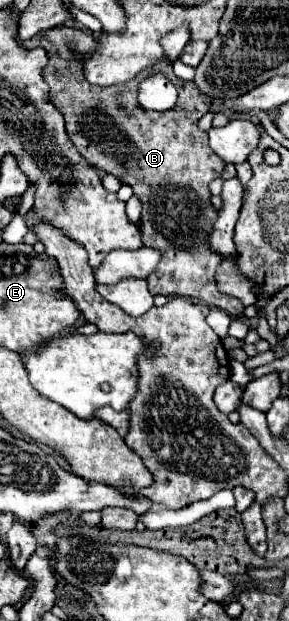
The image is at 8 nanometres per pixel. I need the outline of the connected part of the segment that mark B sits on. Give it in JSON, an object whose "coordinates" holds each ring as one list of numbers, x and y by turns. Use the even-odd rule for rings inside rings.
{"coordinates":[[57,27,41,31,31,39,17,35,17,43,25,49,43,47,47,51,49,61,41,75,49,85,51,103,63,113,67,135,79,153,93,167,129,185,141,199,141,241,145,247,161,251,161,263,147,277,151,295,193,297,233,317,241,317,241,301,217,291,215,269,223,257,207,247,207,235,217,217,209,201,209,181,221,177,227,163,211,151,207,133,197,127,197,121,209,111,197,87,191,81,175,79,179,89,175,107,163,113,145,111,137,101,139,79,111,87,91,85,85,79,83,67,75,61,71,49,93,49,93,37,87,31]]}

